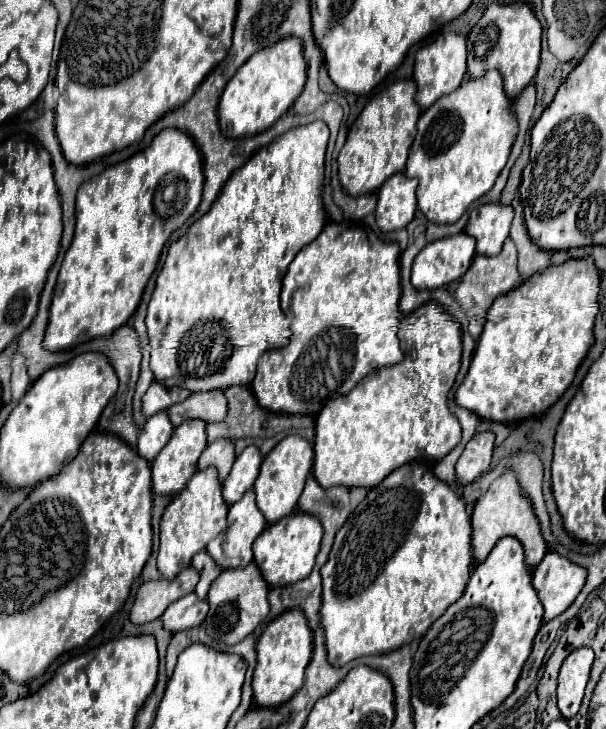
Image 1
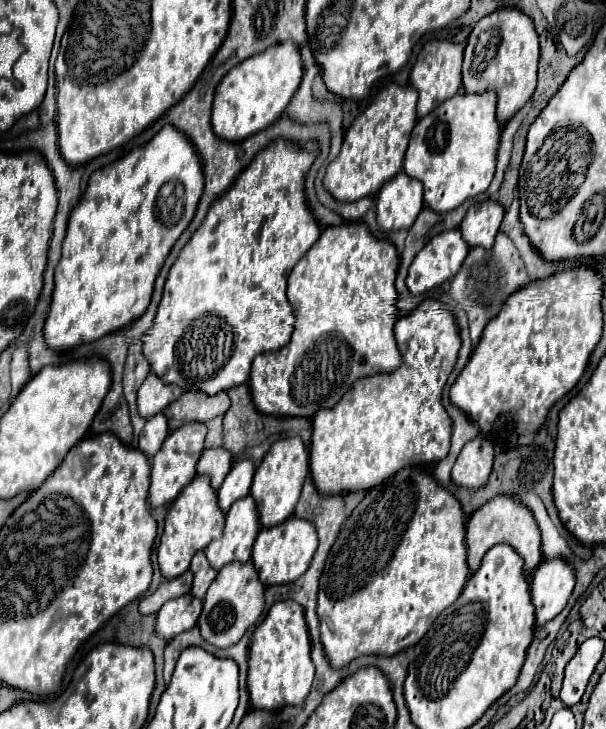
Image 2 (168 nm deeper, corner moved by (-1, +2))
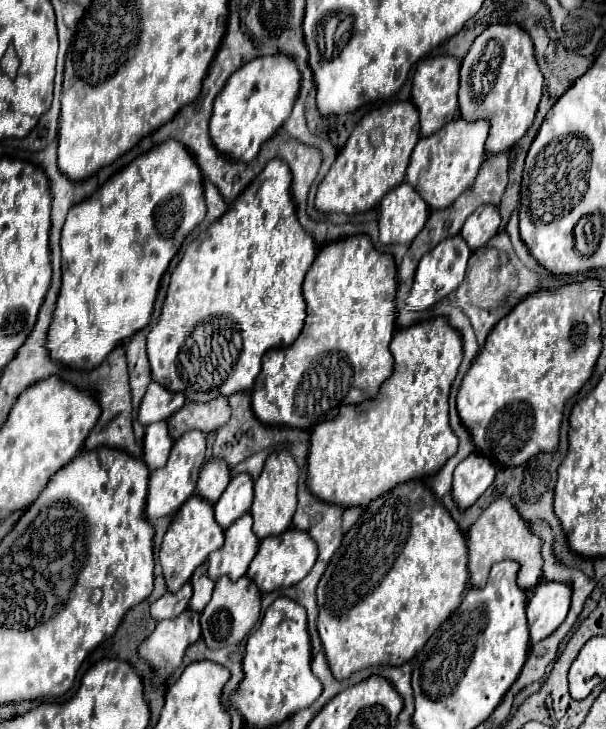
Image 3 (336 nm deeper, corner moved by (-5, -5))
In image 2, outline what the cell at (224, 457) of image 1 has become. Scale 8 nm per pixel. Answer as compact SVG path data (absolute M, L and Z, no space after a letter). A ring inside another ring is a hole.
M208 448L202 452L198 460L198 474L206 474L212 478L212 488L220 488L224 478L232 468L232 454L224 448Z

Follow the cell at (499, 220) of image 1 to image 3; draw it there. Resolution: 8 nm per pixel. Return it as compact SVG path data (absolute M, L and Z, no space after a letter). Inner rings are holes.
M480 205L464 223L460 235L464 237L464 241L468 243L468 247L472 251L484 247L496 233L500 227L500 213L498 207L494 205Z

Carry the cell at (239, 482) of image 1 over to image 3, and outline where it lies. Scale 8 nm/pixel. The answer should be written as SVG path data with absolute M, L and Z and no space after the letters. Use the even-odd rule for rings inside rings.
M240 473L228 483L218 503L214 503L216 521L222 529L228 529L238 517L250 511L252 487L254 487L254 481L248 473Z

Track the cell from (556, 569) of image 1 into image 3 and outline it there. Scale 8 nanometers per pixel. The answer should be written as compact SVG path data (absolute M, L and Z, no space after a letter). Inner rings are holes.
M542 581L528 601L526 615L530 627L530 641L538 643L560 627L570 609L572 589L564 583Z

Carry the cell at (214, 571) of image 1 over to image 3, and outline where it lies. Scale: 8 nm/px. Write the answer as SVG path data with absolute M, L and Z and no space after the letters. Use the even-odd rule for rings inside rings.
M200 565L200 567L194 571L190 583L192 583L192 587L194 587L194 595L192 595L188 607L190 607L192 611L202 611L202 609L208 605L208 601L210 601L210 597L212 597L212 589L214 589L214 581L208 577L206 565Z

